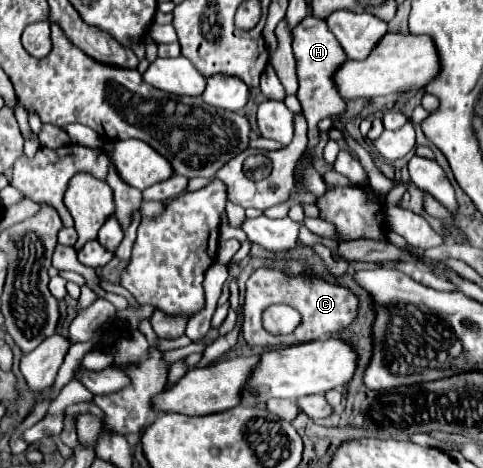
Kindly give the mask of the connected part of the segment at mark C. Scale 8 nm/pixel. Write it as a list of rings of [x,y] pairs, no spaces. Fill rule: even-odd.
[[[261,266],[257,268],[246,282],[245,302],[243,306],[243,338],[249,346],[275,346],[275,344],[301,344],[307,340],[321,340],[331,334],[345,330],[355,318],[359,310],[359,298],[349,290],[337,284],[331,284],[319,276],[301,276],[287,274],[281,268]],[[269,304],[287,304],[301,312],[303,320],[297,330],[289,336],[271,336],[261,326],[261,312]]]

